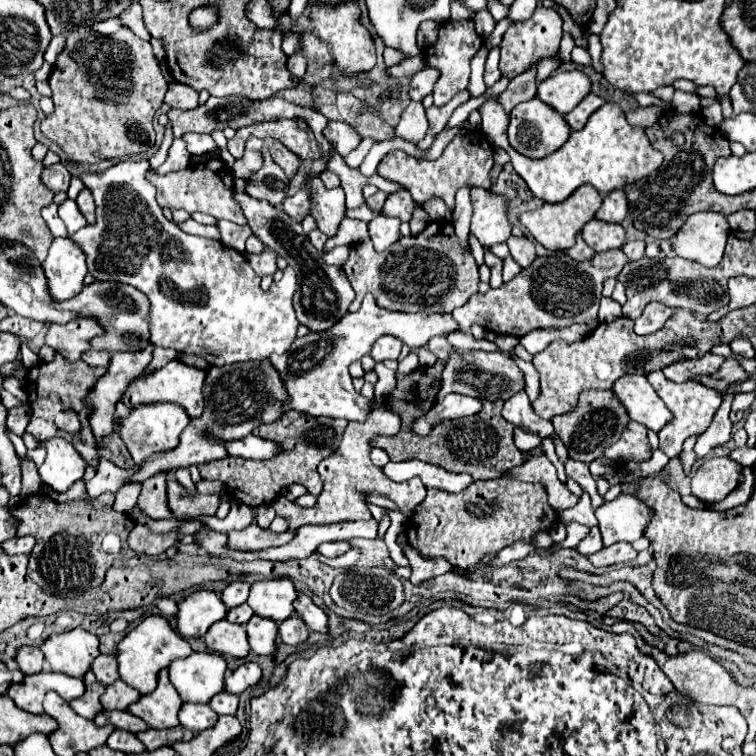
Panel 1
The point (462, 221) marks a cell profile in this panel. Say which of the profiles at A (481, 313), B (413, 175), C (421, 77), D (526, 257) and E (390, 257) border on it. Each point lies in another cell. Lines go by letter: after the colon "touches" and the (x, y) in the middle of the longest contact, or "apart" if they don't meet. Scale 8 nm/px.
A: apart
B: touches (456, 192)
C: apart
D: apart
E: touches (456, 235)

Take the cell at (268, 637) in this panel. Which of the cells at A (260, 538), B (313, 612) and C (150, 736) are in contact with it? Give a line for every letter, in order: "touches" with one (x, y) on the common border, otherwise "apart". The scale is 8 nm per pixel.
A: apart
B: apart
C: apart

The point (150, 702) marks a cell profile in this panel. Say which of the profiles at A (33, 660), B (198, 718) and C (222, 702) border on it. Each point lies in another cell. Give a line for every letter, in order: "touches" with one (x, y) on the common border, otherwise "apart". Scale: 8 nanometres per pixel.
A: apart
B: touches (177, 714)
C: apart

